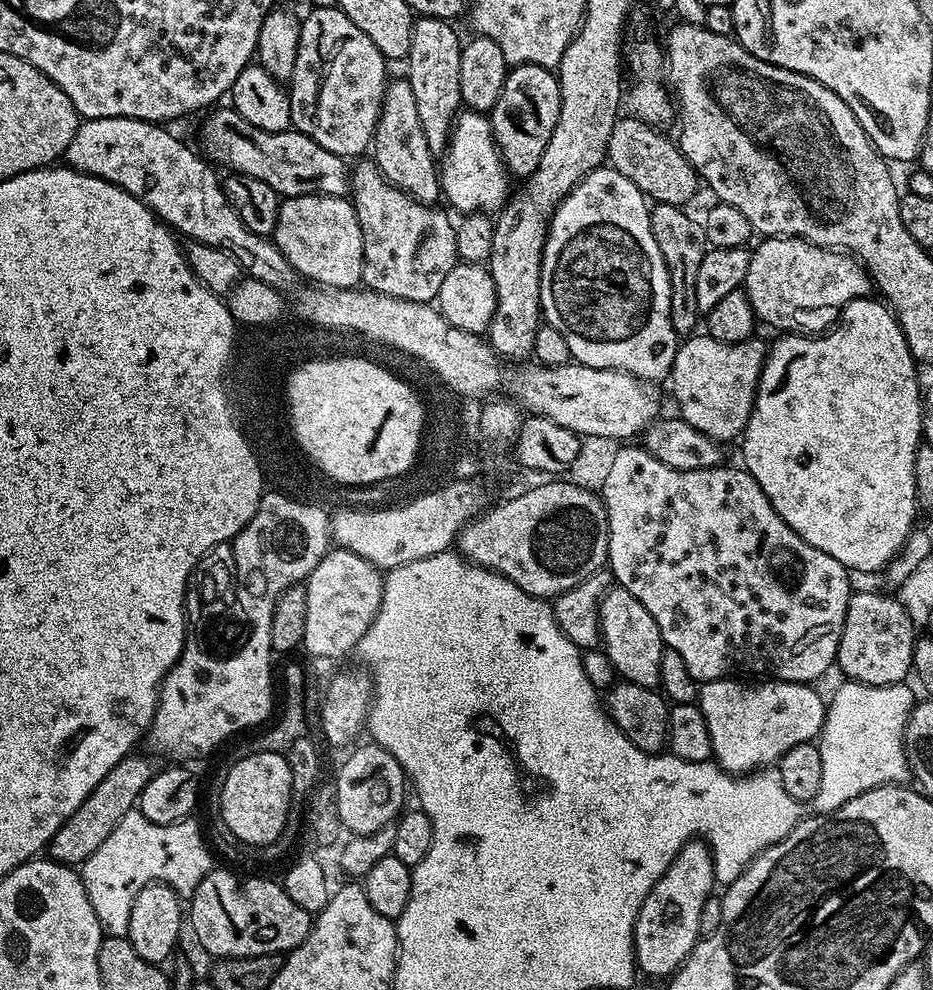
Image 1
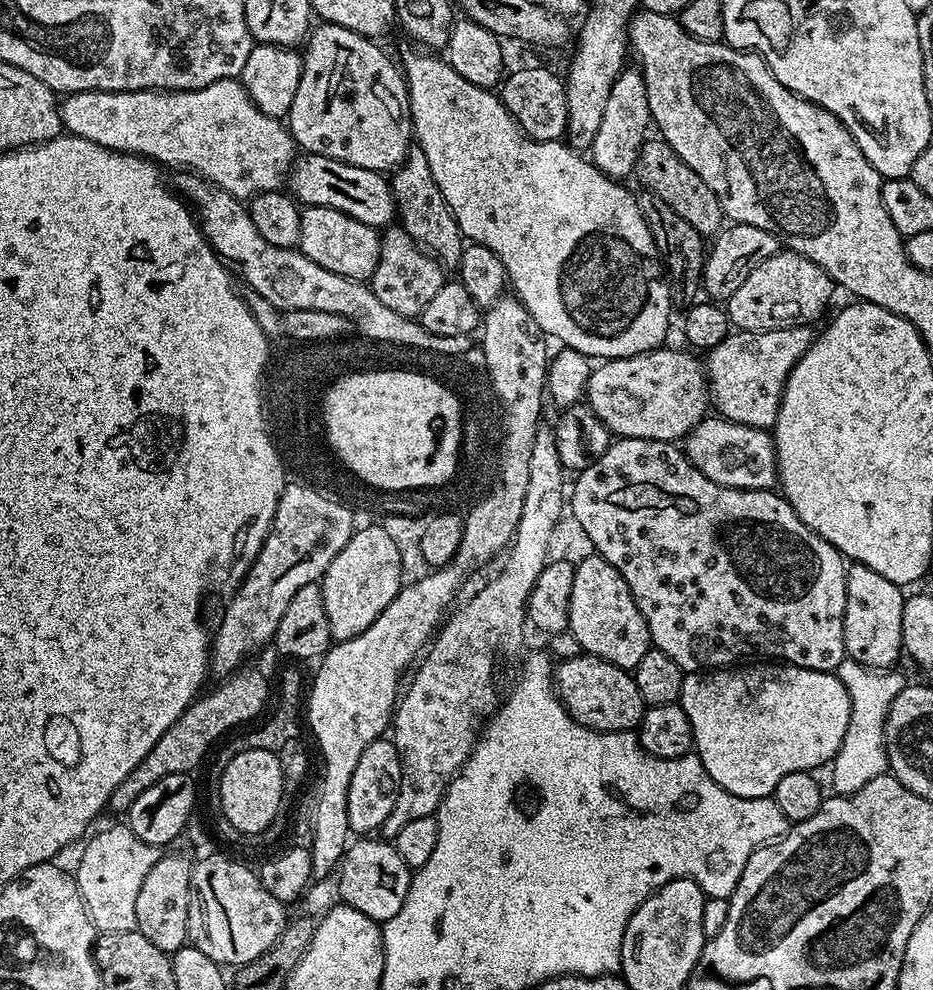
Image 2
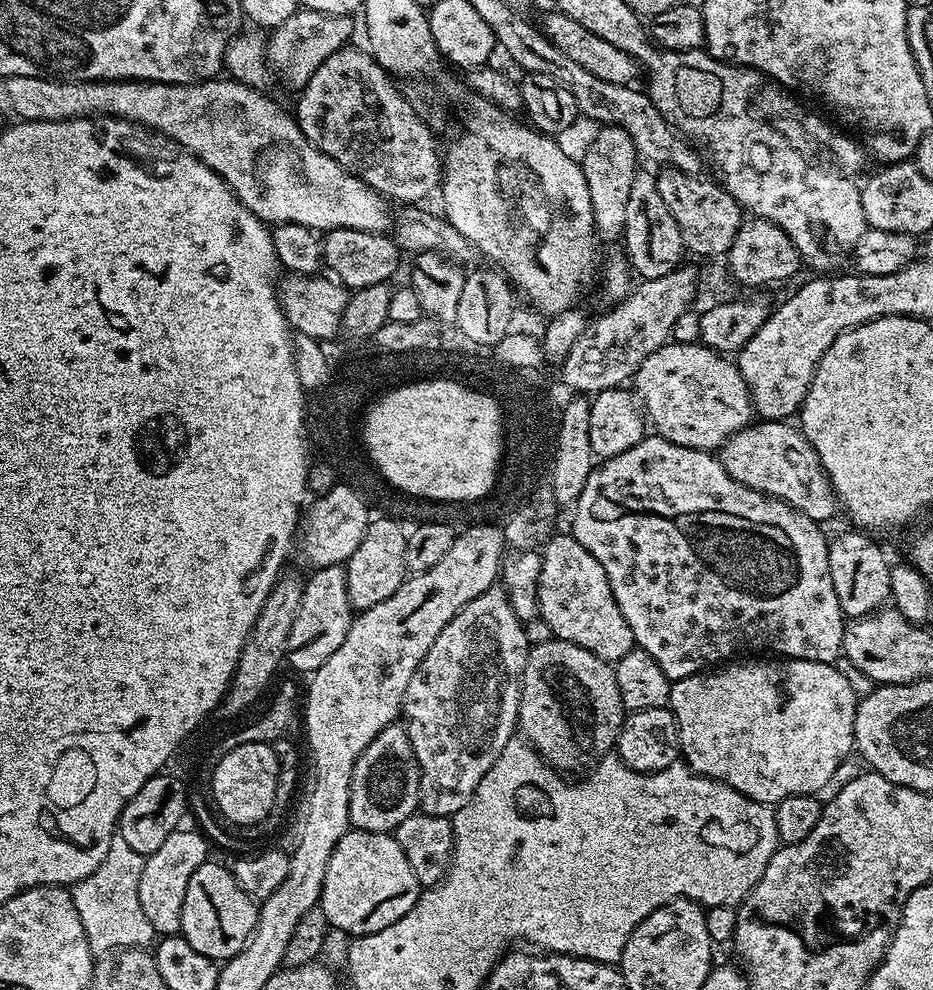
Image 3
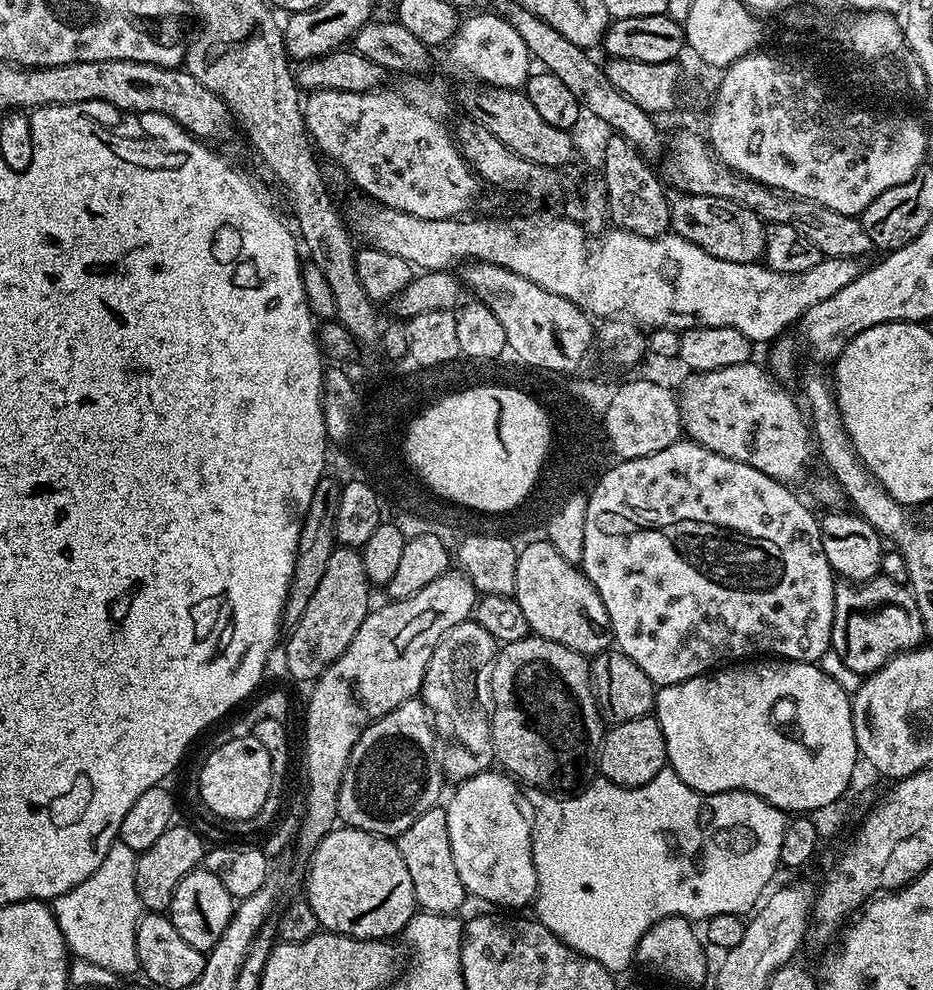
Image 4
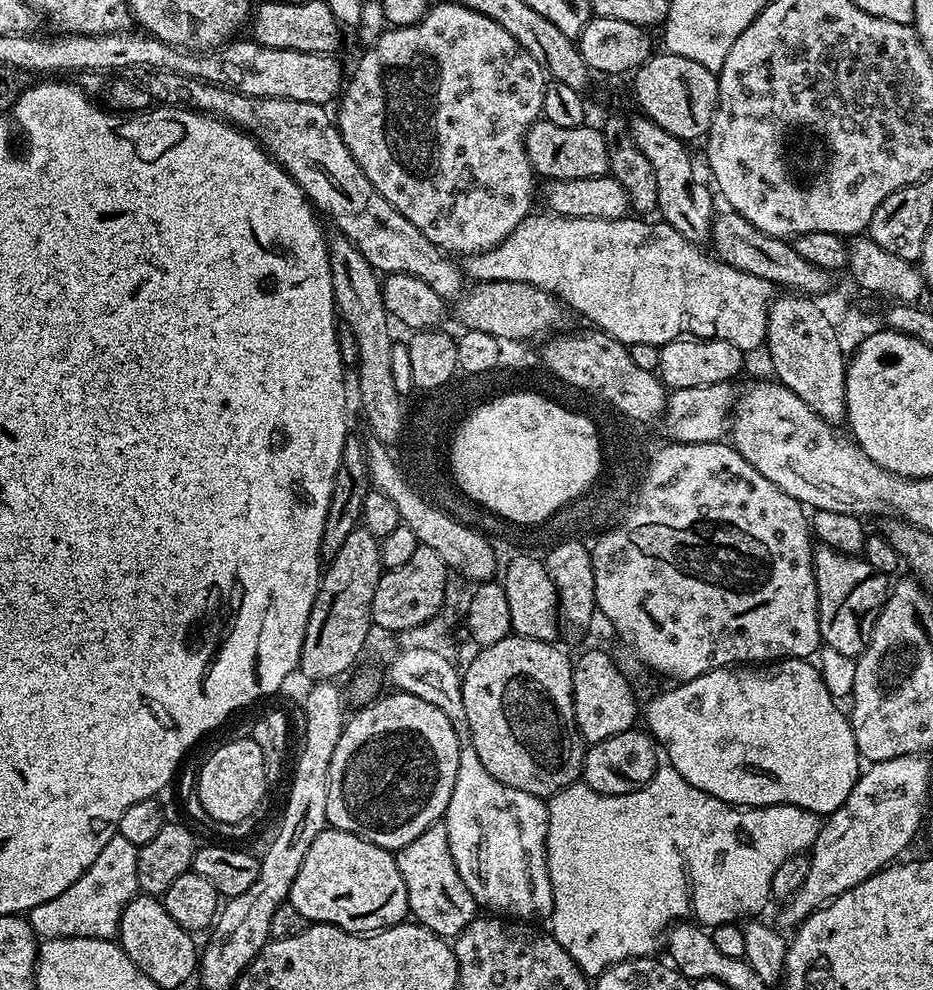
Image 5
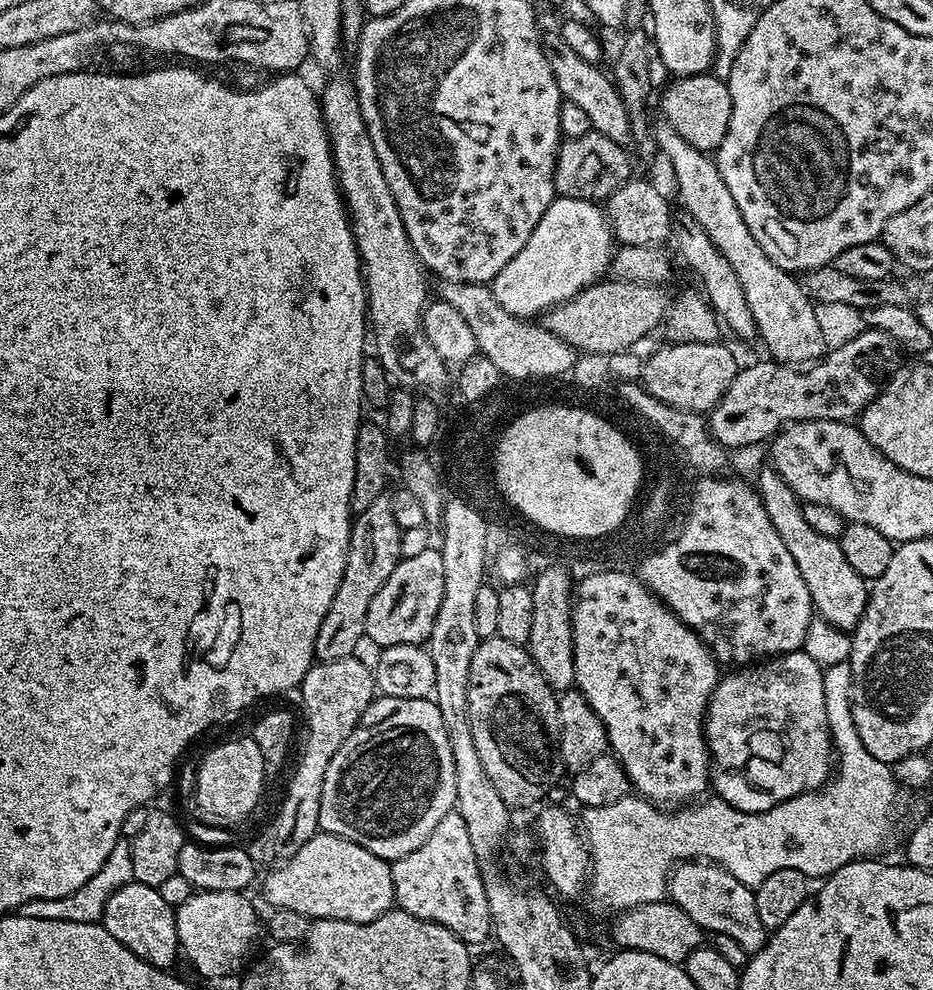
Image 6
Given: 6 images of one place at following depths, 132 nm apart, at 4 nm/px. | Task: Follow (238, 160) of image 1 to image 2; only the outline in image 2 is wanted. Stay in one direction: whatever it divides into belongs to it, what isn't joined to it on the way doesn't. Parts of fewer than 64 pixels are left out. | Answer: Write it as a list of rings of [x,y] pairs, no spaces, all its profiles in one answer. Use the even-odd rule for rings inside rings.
[[[304,154],[293,163],[286,184],[301,205],[342,210],[342,214],[350,214],[350,218],[377,230],[389,227],[398,216],[391,183],[381,173],[366,170],[362,166],[350,166],[334,158]]]

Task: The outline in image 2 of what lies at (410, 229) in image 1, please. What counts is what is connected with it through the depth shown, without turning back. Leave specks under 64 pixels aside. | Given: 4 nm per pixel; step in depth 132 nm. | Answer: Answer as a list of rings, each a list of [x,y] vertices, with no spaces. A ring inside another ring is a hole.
[[[389,226],[383,229],[380,238],[380,257],[378,266],[370,281],[370,294],[385,306],[390,306],[397,314],[419,317],[426,305],[434,299],[434,294],[442,290],[446,282],[445,269],[436,256],[429,254],[404,227]]]

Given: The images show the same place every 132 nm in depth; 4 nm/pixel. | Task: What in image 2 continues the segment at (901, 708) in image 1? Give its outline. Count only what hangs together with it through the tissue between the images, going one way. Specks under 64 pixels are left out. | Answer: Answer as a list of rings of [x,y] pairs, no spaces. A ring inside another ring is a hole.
[[[845,658],[836,668],[836,677],[850,694],[850,726],[835,759],[832,761],[833,791],[837,795],[852,795],[868,781],[887,773],[888,751],[884,744],[884,723],[894,698],[906,686],[906,679],[897,670],[873,670],[862,666],[857,660]]]

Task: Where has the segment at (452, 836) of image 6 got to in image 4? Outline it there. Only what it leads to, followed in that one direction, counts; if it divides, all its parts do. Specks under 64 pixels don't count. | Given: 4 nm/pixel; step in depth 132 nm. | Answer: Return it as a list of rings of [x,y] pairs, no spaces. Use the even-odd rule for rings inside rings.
[[[437,806],[426,810],[426,814],[418,814],[418,819],[411,826],[406,826],[406,830],[402,830],[395,841],[402,854],[402,862],[406,862],[410,882],[414,882],[417,905],[423,911],[439,916],[459,913],[458,910],[466,899],[466,891],[458,876],[457,867],[454,866],[446,808]]]

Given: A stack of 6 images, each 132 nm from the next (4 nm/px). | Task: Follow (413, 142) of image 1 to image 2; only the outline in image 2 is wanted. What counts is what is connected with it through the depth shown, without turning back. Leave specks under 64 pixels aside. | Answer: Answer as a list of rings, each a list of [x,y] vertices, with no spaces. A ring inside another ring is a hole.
[[[418,146],[409,149],[405,164],[395,169],[391,175],[392,195],[396,199],[397,211],[401,227],[414,238],[421,247],[430,251],[440,261],[441,265],[457,267],[464,249],[464,239],[434,176],[430,171],[425,152]]]

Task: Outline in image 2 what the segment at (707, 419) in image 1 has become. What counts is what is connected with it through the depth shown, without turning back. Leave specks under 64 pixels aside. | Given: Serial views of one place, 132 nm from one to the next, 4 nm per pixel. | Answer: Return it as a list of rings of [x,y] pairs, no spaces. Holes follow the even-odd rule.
[[[795,324],[792,328],[775,328],[762,332],[733,331],[718,346],[707,349],[706,375],[708,377],[708,395],[713,409],[724,419],[738,422],[742,426],[754,426],[765,430],[771,429],[778,418],[782,394],[788,375],[794,366],[806,354],[813,342],[814,332],[811,327]]]

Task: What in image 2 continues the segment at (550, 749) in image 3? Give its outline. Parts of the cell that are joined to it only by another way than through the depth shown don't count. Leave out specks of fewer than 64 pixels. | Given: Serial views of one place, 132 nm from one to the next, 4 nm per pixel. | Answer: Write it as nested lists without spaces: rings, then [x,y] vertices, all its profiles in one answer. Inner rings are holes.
[[[583,654],[569,660],[561,659],[554,668],[554,683],[564,709],[587,728],[599,732],[626,732],[635,729],[644,717],[646,705],[638,692],[635,675],[597,656]]]

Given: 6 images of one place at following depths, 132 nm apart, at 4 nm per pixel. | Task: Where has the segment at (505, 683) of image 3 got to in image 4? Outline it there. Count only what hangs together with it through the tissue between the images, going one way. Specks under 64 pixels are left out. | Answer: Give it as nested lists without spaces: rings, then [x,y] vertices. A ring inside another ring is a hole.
[[[469,618],[441,638],[424,671],[420,696],[438,737],[440,771],[449,781],[464,781],[493,767],[492,717],[486,693],[497,651],[498,641]]]

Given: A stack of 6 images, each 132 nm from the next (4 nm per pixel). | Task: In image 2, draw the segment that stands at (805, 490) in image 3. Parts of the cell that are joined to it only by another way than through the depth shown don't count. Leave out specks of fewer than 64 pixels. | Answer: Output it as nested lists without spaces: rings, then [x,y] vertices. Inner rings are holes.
[[[709,414],[684,437],[682,451],[697,470],[710,478],[710,482],[718,482],[724,488],[772,490],[777,487],[776,441],[771,431],[742,426],[719,414]]]

